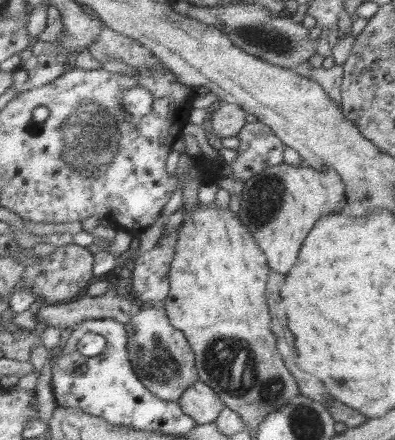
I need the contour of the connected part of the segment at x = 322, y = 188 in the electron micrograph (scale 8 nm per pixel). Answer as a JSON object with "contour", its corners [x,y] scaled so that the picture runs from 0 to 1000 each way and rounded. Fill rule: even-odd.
{"contour":[[[780,368],[757,375],[706,373],[678,380],[623,414],[613,443],[613,477],[603,491],[646,539],[689,609],[729,623],[749,600],[754,573],[815,489],[873,482],[881,470],[878,420],[835,380],[825,389],[795,382]]]}

